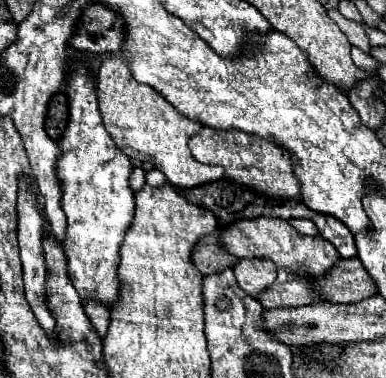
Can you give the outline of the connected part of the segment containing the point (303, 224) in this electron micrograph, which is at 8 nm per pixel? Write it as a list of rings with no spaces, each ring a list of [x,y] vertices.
[[[298,218],[298,220],[290,220],[290,224],[302,232],[302,234],[308,234],[308,236],[316,236],[318,234],[318,228],[314,226],[312,220],[306,220],[306,218]]]

